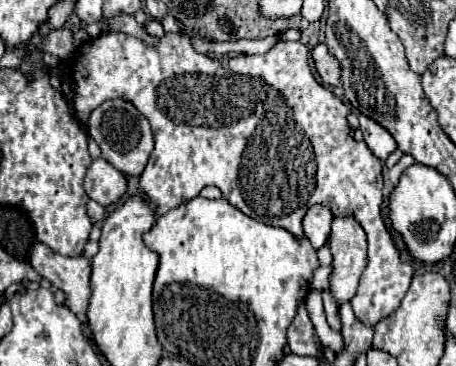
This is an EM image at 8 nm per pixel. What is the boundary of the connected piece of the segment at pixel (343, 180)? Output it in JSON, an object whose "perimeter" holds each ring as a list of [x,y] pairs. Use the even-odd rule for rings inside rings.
{"perimeter":[[[103,29],[99,37],[85,41],[77,49],[71,76],[75,83],[73,111],[79,123],[85,125],[93,109],[103,101],[117,97],[133,103],[147,117],[155,137],[155,149],[145,173],[139,177],[139,187],[155,205],[155,215],[167,213],[197,197],[207,185],[219,187],[223,197],[245,215],[265,225],[281,227],[297,239],[303,237],[301,217],[313,205],[329,207],[335,217],[351,215],[363,227],[369,241],[369,263],[361,275],[357,295],[351,299],[355,315],[365,323],[375,325],[381,317],[395,313],[415,271],[411,263],[401,261],[381,219],[381,161],[365,143],[357,143],[349,137],[351,129],[347,117],[357,109],[317,83],[309,67],[309,51],[303,43],[275,43],[263,55],[211,59],[209,55],[197,53],[185,35],[165,33],[157,47],[149,47],[127,33]],[[263,121],[267,121],[267,127],[261,125]]]}

